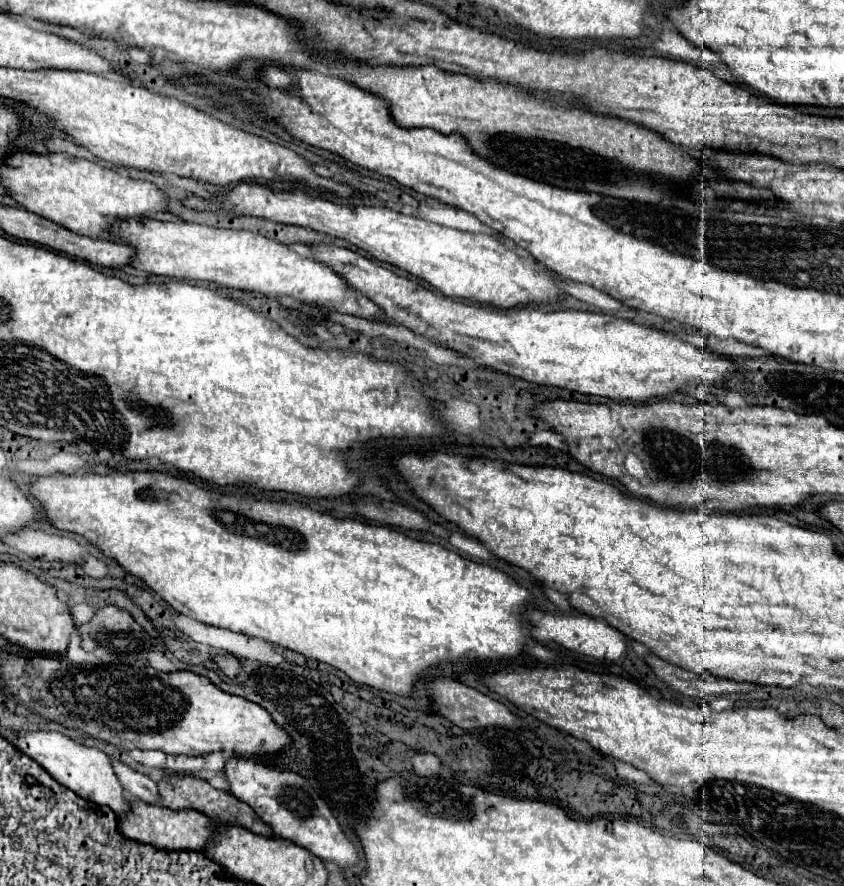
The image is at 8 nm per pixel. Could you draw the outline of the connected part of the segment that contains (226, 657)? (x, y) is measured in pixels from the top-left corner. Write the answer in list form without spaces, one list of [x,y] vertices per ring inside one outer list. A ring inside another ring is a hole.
[[[218,653],[218,655],[212,655],[212,661],[222,669],[222,673],[224,673],[228,679],[238,677],[240,671],[242,671],[242,661],[240,661],[236,655]]]

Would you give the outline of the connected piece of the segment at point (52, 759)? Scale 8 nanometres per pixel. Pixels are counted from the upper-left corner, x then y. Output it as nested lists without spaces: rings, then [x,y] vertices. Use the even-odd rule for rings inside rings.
[[[14,731],[10,741],[24,755],[28,755],[38,765],[42,765],[58,783],[72,789],[76,795],[80,795],[88,801],[94,801],[96,805],[106,805],[116,815],[126,815],[130,811],[128,809],[130,801],[124,797],[122,785],[120,785],[116,773],[112,771],[110,757],[104,751],[82,745],[82,743],[66,737],[64,733],[54,733],[54,731]]]

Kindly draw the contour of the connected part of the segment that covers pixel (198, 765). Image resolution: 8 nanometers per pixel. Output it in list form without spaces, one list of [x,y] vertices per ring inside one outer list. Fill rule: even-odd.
[[[168,755],[166,767],[174,773],[198,773],[204,769],[204,757],[190,757],[190,755]]]

